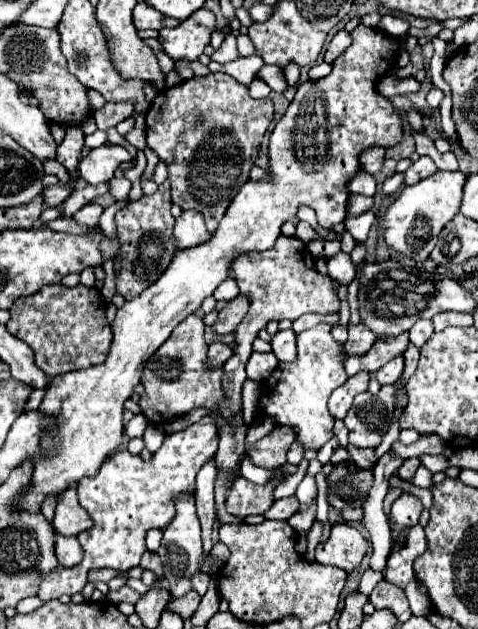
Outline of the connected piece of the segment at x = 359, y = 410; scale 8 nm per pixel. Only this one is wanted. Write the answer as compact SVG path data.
M389 385L381 387L377 395L365 391L355 397L345 417L350 444L373 449L380 445L393 419L393 395L395 387Z

